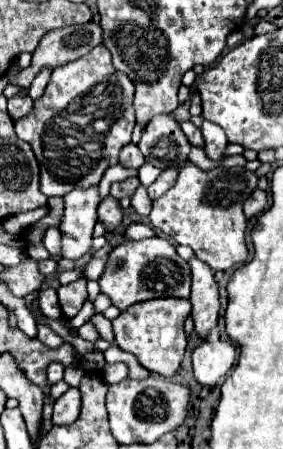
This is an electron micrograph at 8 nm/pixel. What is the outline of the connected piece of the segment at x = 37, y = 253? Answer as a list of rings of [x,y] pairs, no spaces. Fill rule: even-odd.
[[[42,242],[36,245],[30,245],[27,249],[27,253],[30,257],[32,257],[37,261],[45,259],[53,259],[55,262],[58,263],[62,259],[61,256],[55,256],[55,257],[50,256],[50,254],[48,254],[47,250],[44,248]]]

